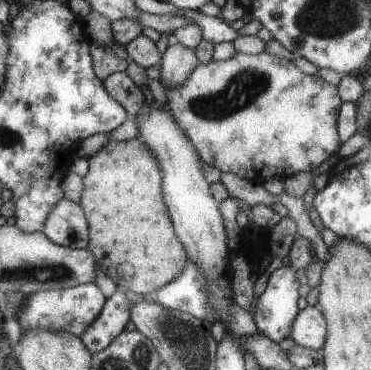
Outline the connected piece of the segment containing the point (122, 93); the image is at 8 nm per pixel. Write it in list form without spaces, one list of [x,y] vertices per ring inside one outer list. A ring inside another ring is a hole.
[[[125,71],[112,73],[103,80],[103,84],[112,97],[125,109],[129,117],[136,117],[145,104],[145,96],[138,85],[126,74]]]

